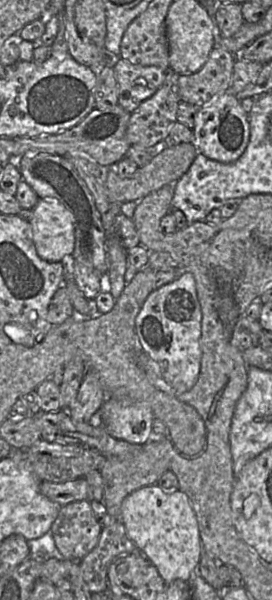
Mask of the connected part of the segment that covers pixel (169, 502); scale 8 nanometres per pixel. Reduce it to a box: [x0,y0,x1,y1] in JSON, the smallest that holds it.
[120,484,202,583]

